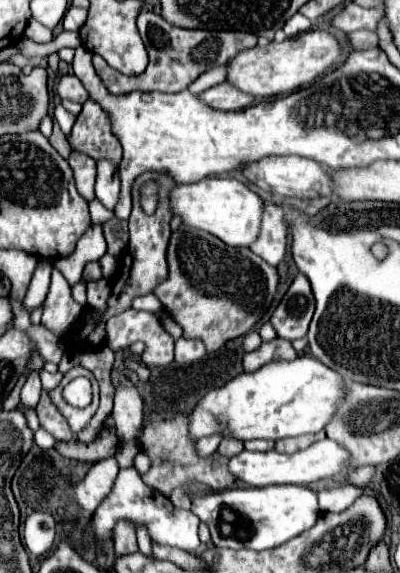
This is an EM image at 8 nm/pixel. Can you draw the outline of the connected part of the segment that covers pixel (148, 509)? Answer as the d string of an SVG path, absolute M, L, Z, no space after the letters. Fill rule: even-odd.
M133 467L119 471L113 491L97 507L97 511L93 515L93 529L91 529L93 537L97 541L109 541L113 537L113 527L115 527L115 521L117 519L129 519L135 525L143 523L149 529L151 539L153 541L159 541L163 545L179 547L179 549L183 549L187 553L195 553L201 547L201 541L197 537L199 517L195 517L191 511L175 509L167 497L155 493L153 489L147 489L147 485L141 481L141 475Z

